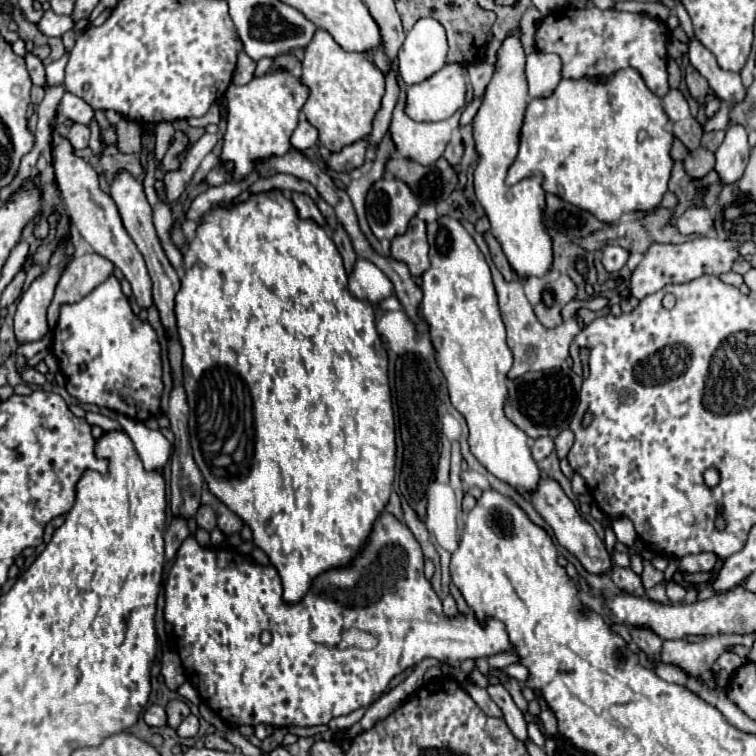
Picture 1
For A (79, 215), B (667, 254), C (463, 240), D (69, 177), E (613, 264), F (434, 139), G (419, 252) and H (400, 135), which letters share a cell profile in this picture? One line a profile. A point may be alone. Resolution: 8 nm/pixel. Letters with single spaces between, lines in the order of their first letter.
A D
B
C
E
F H
G

